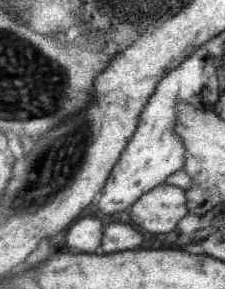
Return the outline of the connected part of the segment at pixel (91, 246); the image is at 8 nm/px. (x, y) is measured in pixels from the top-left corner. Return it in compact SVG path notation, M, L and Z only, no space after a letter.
M86 216L70 226L65 241L80 253L95 253L102 244L104 224L95 217Z

